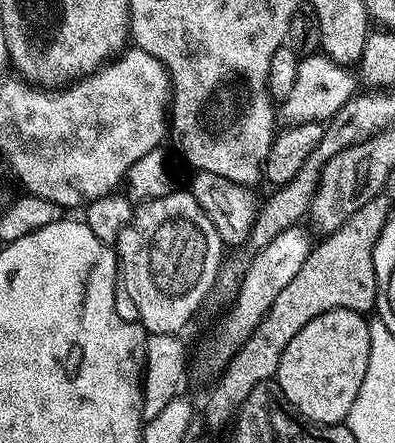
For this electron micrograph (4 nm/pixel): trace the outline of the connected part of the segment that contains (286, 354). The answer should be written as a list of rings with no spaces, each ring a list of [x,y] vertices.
[[[331,310],[314,316],[280,354],[275,383],[290,400],[290,404],[309,422],[334,426],[347,419],[354,400],[358,400],[358,388],[366,380],[366,367],[370,365],[370,328],[368,318],[358,310]]]

